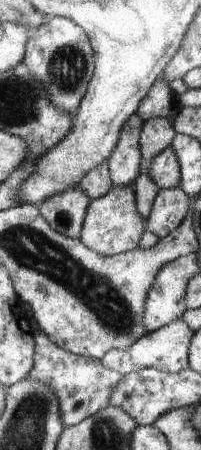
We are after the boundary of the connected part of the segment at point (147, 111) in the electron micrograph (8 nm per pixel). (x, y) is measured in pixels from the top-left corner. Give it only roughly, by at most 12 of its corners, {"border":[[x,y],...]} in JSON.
{"border":[[161,76],[139,106],[145,123],[155,117],[174,123],[183,108]]}

